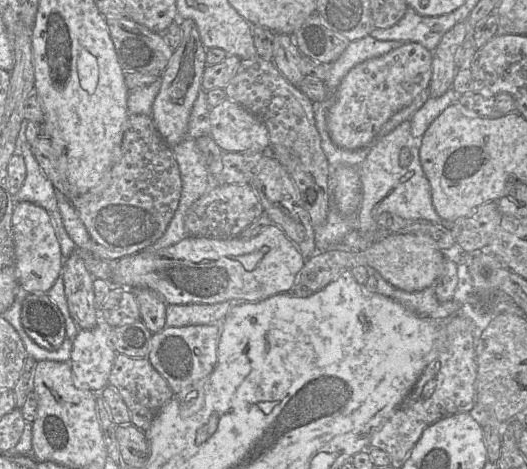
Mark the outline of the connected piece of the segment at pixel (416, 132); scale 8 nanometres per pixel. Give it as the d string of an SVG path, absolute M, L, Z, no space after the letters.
M452 87L440 97L429 97L427 101L410 118L411 135L421 138L429 125L449 105L456 103L461 97Z

